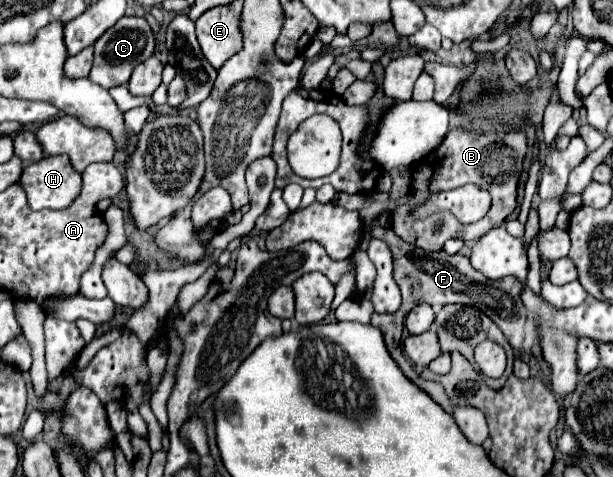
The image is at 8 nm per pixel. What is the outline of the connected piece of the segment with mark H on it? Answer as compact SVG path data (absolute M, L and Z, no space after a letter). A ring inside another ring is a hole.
M46 156L36 164L26 164L20 186L32 210L64 210L80 194L82 176L70 166L70 158Z

